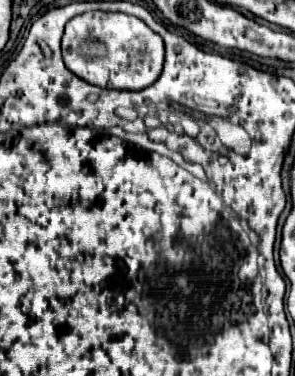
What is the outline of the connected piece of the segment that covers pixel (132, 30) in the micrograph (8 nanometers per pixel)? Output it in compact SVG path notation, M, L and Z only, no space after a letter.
M86 12L66 24L62 56L66 68L88 84L112 90L144 90L162 74L164 42L134 16Z

